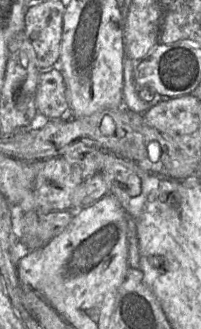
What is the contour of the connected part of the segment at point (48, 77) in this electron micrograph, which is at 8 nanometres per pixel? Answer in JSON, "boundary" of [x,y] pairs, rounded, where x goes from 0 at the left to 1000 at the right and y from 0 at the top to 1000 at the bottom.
{"boundary":[[[279,210],[204,219],[174,295],[194,347],[244,362],[323,359],[343,343],[328,261],[308,222]]]}

